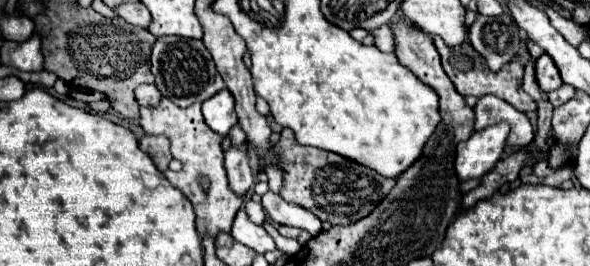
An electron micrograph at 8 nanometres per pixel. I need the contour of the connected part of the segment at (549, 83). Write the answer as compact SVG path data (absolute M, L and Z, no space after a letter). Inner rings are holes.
M543 54L543 56L537 60L537 64L535 64L535 72L537 72L537 82L539 82L539 86L541 86L543 92L557 90L557 88L563 84L561 76L557 74L557 66L555 66L555 62L553 62L547 54Z

